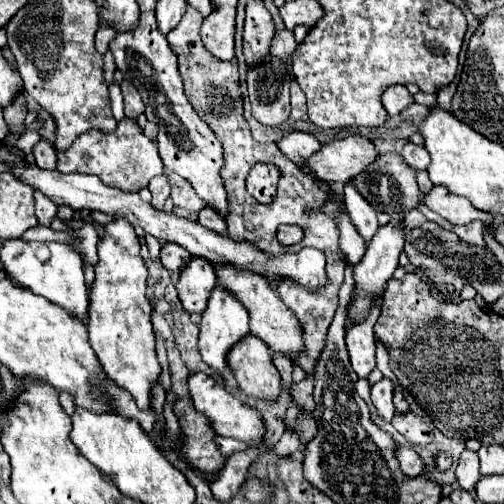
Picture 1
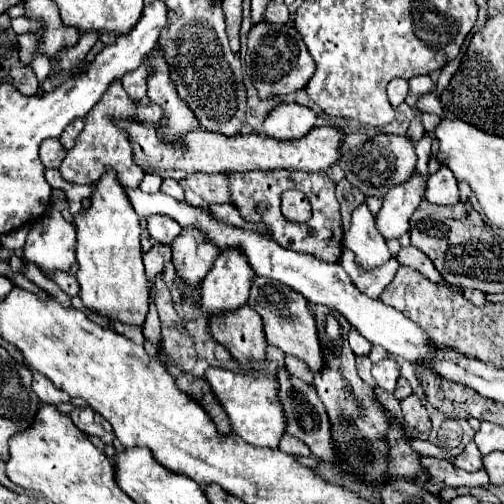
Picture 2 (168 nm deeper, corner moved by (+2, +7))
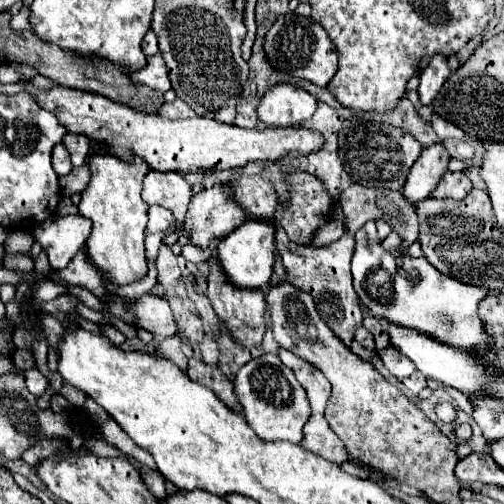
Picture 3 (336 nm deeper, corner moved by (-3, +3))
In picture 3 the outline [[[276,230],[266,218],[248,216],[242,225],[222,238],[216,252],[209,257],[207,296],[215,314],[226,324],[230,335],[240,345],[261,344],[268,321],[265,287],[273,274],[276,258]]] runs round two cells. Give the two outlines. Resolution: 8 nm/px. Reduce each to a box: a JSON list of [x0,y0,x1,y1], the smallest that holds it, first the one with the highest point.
[[215,215,277,289],[206,253,269,346]]

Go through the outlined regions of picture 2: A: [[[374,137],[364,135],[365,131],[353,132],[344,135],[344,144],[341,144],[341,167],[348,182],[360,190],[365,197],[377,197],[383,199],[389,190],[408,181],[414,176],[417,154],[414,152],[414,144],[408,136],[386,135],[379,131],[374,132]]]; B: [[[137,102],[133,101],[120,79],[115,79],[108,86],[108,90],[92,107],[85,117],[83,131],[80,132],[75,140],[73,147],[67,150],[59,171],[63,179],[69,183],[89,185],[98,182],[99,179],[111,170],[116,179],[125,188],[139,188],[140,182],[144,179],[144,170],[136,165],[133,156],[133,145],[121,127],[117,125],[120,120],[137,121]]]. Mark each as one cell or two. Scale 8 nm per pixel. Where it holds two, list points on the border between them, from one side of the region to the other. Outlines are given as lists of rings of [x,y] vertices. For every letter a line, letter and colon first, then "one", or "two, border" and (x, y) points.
A: one
B: one

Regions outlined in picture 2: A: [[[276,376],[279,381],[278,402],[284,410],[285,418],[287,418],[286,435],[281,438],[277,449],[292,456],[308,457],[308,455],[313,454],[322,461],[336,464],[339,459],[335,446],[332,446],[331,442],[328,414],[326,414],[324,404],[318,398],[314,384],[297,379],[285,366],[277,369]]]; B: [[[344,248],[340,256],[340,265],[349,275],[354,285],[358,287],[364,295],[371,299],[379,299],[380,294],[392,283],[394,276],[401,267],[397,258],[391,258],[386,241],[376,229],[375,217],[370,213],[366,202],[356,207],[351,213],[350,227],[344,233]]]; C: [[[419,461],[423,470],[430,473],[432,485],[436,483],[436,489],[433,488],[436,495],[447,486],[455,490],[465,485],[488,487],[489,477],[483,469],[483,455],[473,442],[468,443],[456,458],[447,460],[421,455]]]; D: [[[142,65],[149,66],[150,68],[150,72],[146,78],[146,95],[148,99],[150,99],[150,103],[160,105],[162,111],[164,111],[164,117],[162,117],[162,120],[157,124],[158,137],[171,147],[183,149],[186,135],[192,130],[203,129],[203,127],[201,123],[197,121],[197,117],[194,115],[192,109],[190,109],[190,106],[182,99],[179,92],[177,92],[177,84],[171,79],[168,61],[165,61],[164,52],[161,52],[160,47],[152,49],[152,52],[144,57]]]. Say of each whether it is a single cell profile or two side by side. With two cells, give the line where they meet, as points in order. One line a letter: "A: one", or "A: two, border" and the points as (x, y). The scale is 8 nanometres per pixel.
A: two, border (286, 435), (295, 436), (301, 440), (311, 453)
B: two, border (344, 248), (347, 247), (352, 252), (355, 261), (369, 270), (391, 258)
C: two, border (452, 459), (452, 463), (456, 467), (468, 472), (482, 468)
D: one

